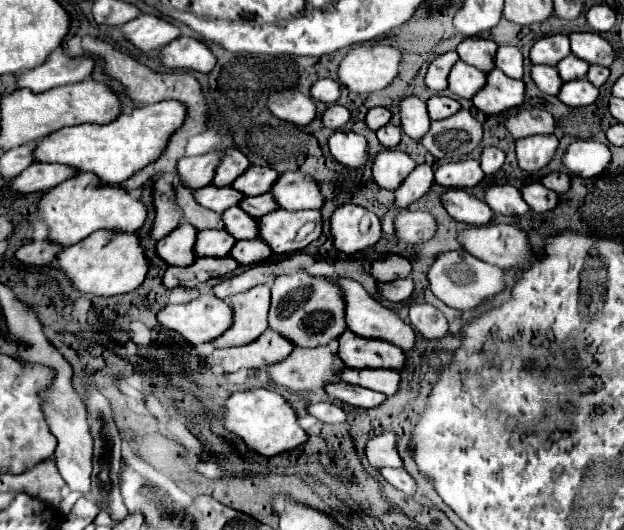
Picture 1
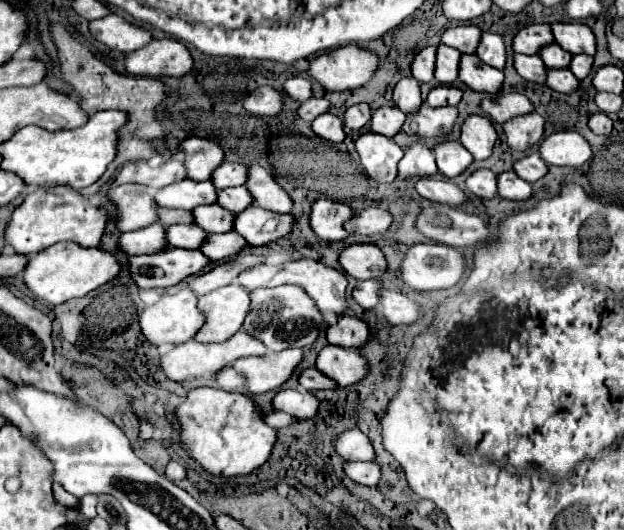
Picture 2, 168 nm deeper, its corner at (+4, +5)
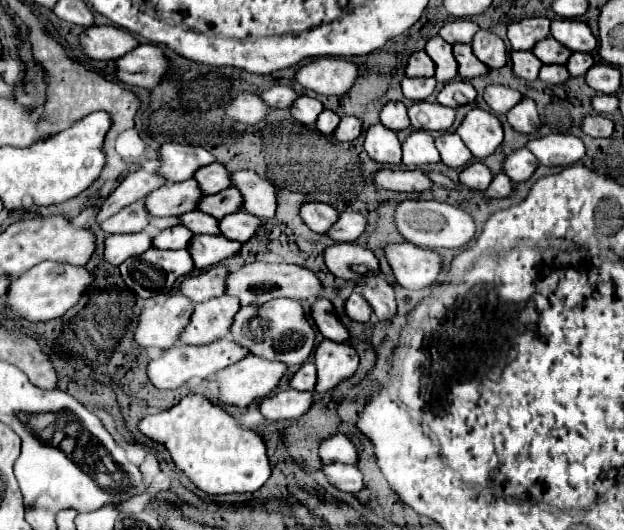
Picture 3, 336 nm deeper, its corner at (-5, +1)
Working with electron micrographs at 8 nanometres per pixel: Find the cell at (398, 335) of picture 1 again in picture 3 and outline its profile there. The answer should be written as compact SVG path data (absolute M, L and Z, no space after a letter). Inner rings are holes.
M250 263L246 267L234 269L232 275L228 275L228 295L234 295L240 299L242 305L262 305L276 297L292 297L300 299L306 307L312 307L312 303L322 293L322 283L318 281L316 273L308 267L300 265L286 265L286 263Z

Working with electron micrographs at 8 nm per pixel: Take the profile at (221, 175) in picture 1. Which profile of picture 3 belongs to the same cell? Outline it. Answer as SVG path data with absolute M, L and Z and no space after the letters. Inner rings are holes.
M164 143L162 149L160 149L160 159L164 161L164 165L160 167L160 175L172 183L176 181L186 181L186 179L192 179L194 173L200 169L200 167L206 167L210 163L216 163L216 157L206 151L204 147L196 147L196 145L186 145L186 143Z

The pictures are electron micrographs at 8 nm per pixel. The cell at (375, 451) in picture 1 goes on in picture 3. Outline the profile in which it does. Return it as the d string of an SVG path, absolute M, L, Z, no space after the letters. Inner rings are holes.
M338 433L320 443L320 457L324 463L356 463L358 461L358 449L348 439L348 435Z

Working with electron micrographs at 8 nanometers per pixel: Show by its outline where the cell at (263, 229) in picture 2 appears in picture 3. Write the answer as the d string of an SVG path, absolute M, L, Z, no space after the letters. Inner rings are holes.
M238 211L238 213L232 213L224 219L220 219L222 235L228 237L228 239L240 241L240 243L246 243L252 237L256 237L262 227L264 227L262 219L258 219L254 215L248 215L244 211Z

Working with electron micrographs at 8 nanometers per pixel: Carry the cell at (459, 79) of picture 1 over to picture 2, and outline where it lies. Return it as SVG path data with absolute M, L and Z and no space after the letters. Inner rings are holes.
M443 43L437 45L437 55L435 55L435 79L443 85L451 85L457 79L459 73L459 57L461 53L455 51L453 47L447 47Z

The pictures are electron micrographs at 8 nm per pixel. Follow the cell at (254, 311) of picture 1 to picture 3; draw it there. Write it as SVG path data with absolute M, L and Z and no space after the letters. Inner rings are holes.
M230 295L196 303L188 331L180 337L180 343L208 345L216 339L224 339L230 333L234 315L240 311L240 301Z

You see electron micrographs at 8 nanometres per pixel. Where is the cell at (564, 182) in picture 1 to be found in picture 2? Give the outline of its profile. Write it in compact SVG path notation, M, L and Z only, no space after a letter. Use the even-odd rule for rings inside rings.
M535 151L535 153L529 153L527 157L515 161L515 163L513 163L513 171L515 171L521 179L525 179L527 183L533 183L533 181L541 179L541 177L547 173L547 165L545 165L545 161L539 157L539 153Z

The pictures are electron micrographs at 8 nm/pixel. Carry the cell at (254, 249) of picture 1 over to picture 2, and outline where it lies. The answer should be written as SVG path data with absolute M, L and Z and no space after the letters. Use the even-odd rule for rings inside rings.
M229 231L229 233L223 233L223 235L207 235L201 251L211 261L221 261L221 259L237 255L245 245L247 245L247 241L243 237ZM231 251L237 251L237 253L231 253Z

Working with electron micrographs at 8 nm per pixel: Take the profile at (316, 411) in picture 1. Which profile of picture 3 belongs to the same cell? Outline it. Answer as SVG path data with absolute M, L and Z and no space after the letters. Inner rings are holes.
M286 389L270 395L260 401L260 411L268 421L284 421L284 419L300 419L308 413L314 399L308 391Z

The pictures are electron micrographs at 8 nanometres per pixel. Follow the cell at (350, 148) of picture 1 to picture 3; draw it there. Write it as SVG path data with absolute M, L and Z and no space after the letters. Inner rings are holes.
M324 109L320 115L318 115L318 121L316 121L316 129L324 135L334 135L336 127L340 125L340 117L330 111L330 109Z

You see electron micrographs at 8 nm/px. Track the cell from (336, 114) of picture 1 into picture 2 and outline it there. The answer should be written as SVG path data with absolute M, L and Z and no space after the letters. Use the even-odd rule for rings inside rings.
M311 97L311 99L303 101L303 103L299 105L299 109L297 109L299 117L301 117L303 121L307 121L307 123L311 123L317 115L321 115L321 113L325 113L325 111L329 111L329 101L327 101L327 99L317 99L317 97Z

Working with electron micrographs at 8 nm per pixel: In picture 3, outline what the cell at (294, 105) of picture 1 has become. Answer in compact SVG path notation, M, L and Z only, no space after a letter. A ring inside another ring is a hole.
M242 93L226 107L226 117L236 123L256 125L268 115L270 107L256 93Z

